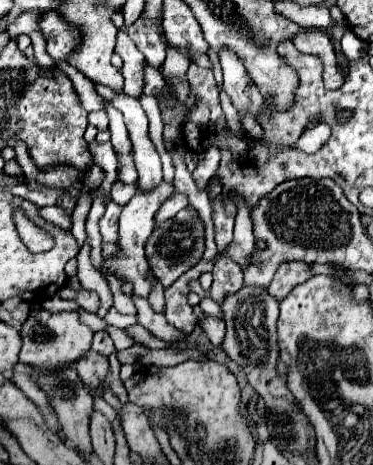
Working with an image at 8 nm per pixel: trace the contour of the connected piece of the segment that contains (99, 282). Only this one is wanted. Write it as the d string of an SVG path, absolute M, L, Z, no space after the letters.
M85 241L85 245L81 247L81 251L77 255L77 261L79 261L79 269L77 269L79 283L81 283L81 287L93 289L93 291L99 293L99 297L101 297L101 309L97 311L97 315L105 317L107 309L113 305L113 295L111 295L109 283L99 273L99 269L95 269L95 265L91 261L91 245L89 245L89 241Z

